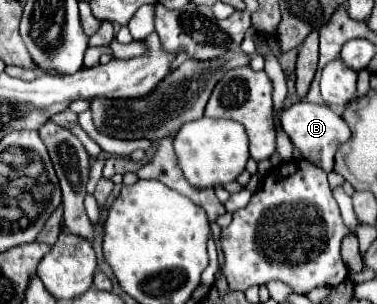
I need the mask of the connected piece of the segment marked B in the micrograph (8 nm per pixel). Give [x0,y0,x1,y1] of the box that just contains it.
[281,101,351,173]

